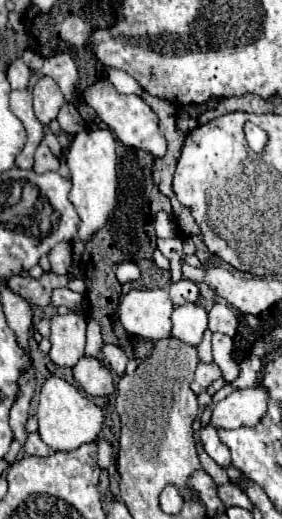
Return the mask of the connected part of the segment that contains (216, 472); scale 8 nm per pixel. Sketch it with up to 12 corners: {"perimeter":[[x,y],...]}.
{"perimeter":[[201,420],[193,422],[194,441],[202,467],[217,485],[229,482],[227,472],[204,450],[198,433]]}

